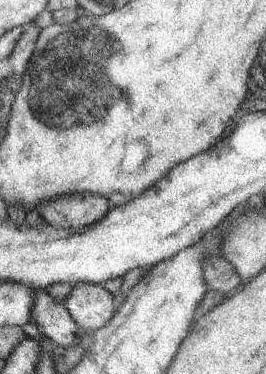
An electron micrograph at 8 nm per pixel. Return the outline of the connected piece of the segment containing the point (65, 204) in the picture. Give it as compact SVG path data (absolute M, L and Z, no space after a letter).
M71 194L67 198L43 202L38 212L51 227L77 232L105 218L107 212L112 209L110 206L107 197L97 194Z

